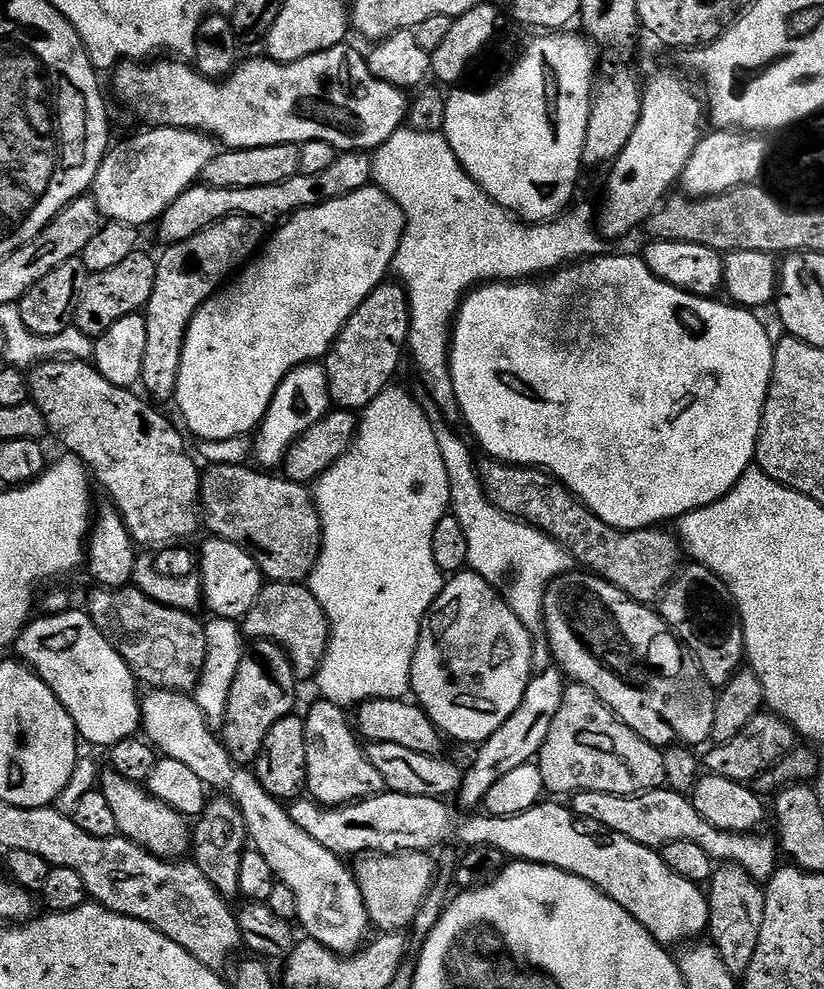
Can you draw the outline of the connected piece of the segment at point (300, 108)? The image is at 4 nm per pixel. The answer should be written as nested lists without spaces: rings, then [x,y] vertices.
[[[345,42],[289,64],[279,64],[267,58],[245,59],[232,71],[231,76],[223,80],[207,80],[191,63],[176,58],[121,62],[111,73],[112,88],[117,98],[144,123],[141,125],[188,128],[191,132],[202,132],[215,138],[225,149],[261,148],[279,144],[299,146],[317,140],[330,142],[330,146],[341,153],[375,150],[381,148],[405,123],[410,100],[405,89],[395,88],[390,86],[390,82],[374,78],[368,69],[365,53],[351,48],[350,44]]]

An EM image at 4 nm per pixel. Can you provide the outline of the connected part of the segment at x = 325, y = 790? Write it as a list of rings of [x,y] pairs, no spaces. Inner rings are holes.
[[[320,698],[317,701],[317,704],[309,706],[308,716],[303,717],[306,730],[307,795],[325,808],[338,808],[342,804],[355,804],[357,800],[365,800],[385,791],[382,774],[370,766],[365,745],[358,739],[350,723],[349,713],[329,700]]]

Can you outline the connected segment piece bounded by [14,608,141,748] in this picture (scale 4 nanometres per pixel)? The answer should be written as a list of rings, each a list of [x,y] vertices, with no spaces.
[[[69,609],[29,621],[17,637],[15,655],[42,678],[74,720],[77,735],[109,748],[135,735],[140,723],[138,682],[125,660],[85,611]]]

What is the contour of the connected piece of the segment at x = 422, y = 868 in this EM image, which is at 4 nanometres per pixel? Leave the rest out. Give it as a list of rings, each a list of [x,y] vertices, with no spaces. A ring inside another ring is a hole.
[[[390,852],[387,854],[368,854],[365,855],[363,859],[359,861],[359,863],[357,863],[361,864],[357,867],[355,866],[354,873],[357,884],[361,888],[362,898],[365,900],[365,908],[368,911],[368,919],[373,929],[380,928],[376,930],[379,930],[381,933],[384,934],[387,934],[389,932],[403,933],[405,929],[407,929],[409,925],[411,925],[412,919],[414,919],[414,917],[418,914],[418,910],[420,909],[420,907],[422,906],[422,902],[426,898],[426,894],[432,889],[433,884],[435,884],[436,882],[436,878],[438,875],[438,864],[437,861],[432,861],[432,858],[433,857],[426,852]]]

